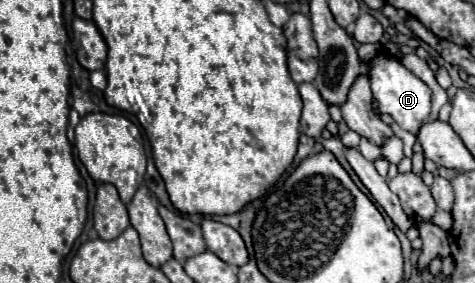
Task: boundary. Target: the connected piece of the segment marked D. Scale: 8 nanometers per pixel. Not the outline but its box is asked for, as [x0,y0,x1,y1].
[368,53,430,133]

